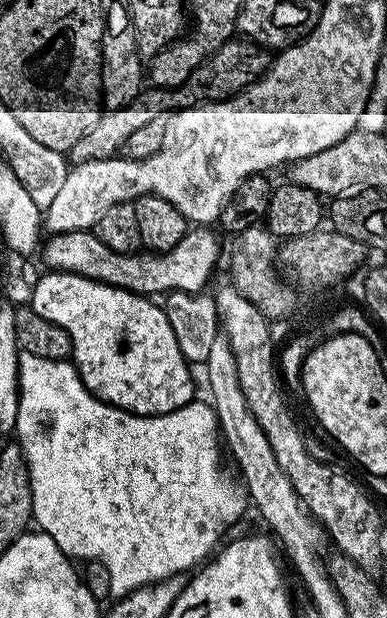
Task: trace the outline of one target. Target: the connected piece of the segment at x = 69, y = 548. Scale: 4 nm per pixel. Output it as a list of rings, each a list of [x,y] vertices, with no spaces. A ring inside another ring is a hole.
[[[22,352],[17,359],[19,371],[19,411],[17,412],[16,440],[25,452],[31,475],[31,503],[33,504],[33,521],[40,532],[51,535],[55,543],[71,559],[82,561],[97,561],[107,567],[111,576],[110,596],[120,599],[135,590],[152,585],[165,578],[179,573],[187,573],[200,566],[222,542],[223,535],[233,523],[244,518],[245,509],[248,510],[248,493],[242,484],[237,486],[229,481],[219,471],[219,451],[221,452],[221,437],[217,423],[217,413],[208,400],[194,399],[188,405],[179,407],[170,413],[161,413],[158,417],[138,417],[135,413],[128,413],[126,409],[116,409],[113,405],[101,401],[81,382],[77,373],[77,366],[72,360],[52,361],[43,359],[39,355]],[[37,417],[50,417],[49,433],[41,429],[41,421]]]

